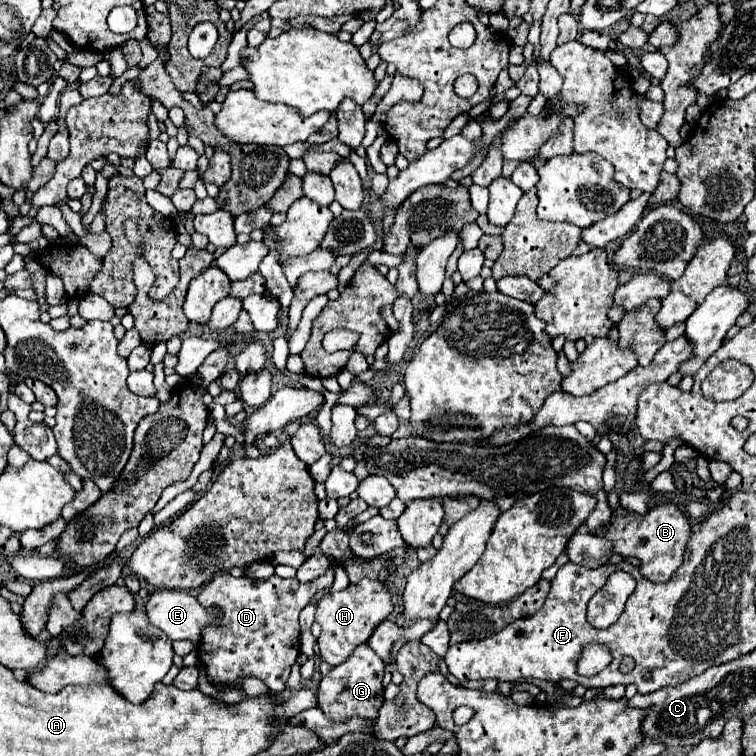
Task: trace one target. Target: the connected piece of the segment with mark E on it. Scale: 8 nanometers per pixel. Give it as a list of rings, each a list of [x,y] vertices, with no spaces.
[[[154,590],[146,600],[146,614],[170,640],[191,640],[196,650],[202,628],[220,618],[218,610],[206,612],[182,590]]]

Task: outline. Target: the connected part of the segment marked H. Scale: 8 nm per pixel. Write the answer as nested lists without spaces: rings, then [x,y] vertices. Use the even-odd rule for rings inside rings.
[[[362,578],[358,584],[350,584],[342,592],[330,592],[326,594],[316,608],[316,622],[322,626],[322,634],[318,638],[320,656],[330,666],[338,666],[348,660],[348,656],[354,652],[356,646],[366,644],[376,626],[390,616],[394,610],[390,590],[384,582]]]

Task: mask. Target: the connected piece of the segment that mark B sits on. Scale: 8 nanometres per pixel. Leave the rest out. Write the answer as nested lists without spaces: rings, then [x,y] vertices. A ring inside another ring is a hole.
[[[670,500],[662,504],[652,504],[644,516],[638,514],[612,514],[604,530],[598,530],[596,536],[604,536],[612,544],[612,552],[622,558],[638,558],[640,574],[650,582],[666,582],[676,568],[682,564],[684,548],[690,536],[690,522],[686,514]]]

